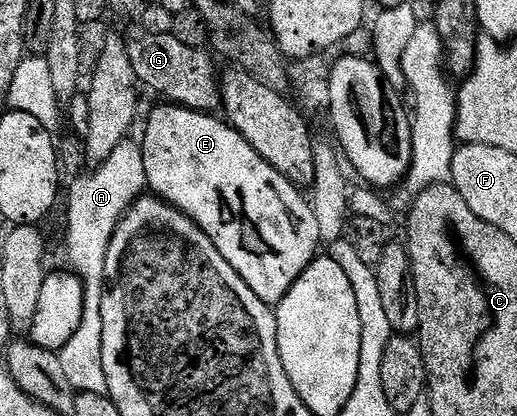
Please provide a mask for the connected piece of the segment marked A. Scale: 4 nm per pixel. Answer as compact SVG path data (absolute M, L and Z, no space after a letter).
M126 139L104 161L95 166L93 173L80 177L68 193L68 261L71 272L84 282L84 310L82 323L70 343L58 350L62 372L70 379L76 393L105 395L108 392L106 371L102 367L102 299L104 298L104 264L110 239L129 207L148 189L144 151L132 139Z

